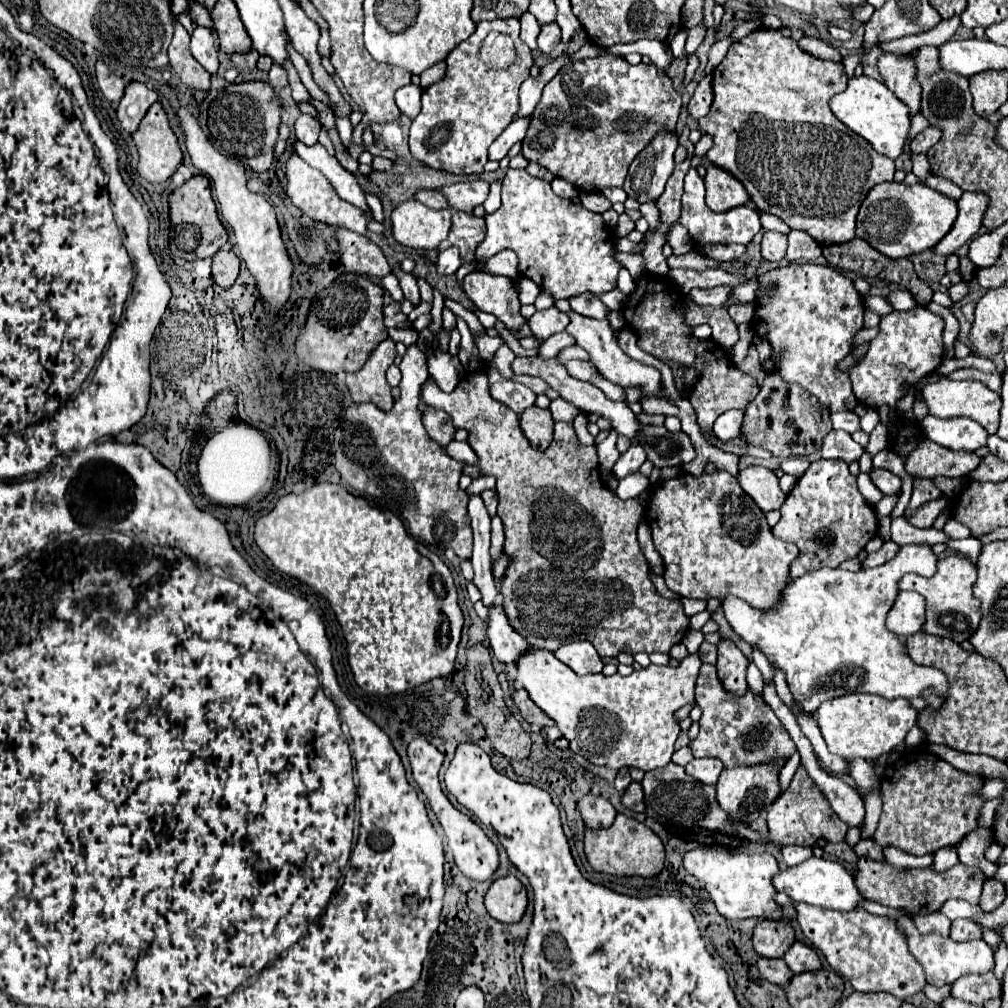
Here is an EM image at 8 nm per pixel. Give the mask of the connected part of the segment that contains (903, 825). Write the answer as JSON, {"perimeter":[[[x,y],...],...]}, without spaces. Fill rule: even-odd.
{"perimeter":[[[906,752],[902,754],[892,766],[884,768],[882,774],[882,814],[880,822],[874,834],[876,844],[884,846],[896,846],[908,854],[922,856],[922,854],[934,854],[936,850],[944,846],[956,846],[968,832],[978,828],[978,812],[982,808],[982,800],[974,798],[974,792],[982,788],[982,780],[972,778],[948,762],[936,758],[930,752]]]}

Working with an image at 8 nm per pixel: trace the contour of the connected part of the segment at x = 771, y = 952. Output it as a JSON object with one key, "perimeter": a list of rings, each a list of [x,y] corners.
{"perimeter":[[[758,920],[752,940],[758,956],[782,958],[794,944],[794,928],[788,920]]]}

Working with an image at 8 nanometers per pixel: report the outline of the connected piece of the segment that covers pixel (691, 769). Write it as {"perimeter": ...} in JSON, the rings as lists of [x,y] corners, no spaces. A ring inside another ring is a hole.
{"perimeter":[[[694,758],[686,766],[686,774],[694,776],[702,784],[716,784],[722,772],[722,762],[718,758]]]}

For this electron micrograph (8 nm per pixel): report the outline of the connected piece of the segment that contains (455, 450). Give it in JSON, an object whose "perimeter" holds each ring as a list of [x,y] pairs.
{"perimeter":[[[454,440],[448,446],[444,446],[444,452],[458,462],[464,462],[468,466],[478,466],[478,458],[476,458],[476,454],[474,454],[474,450],[470,448],[468,442],[456,442]]]}

